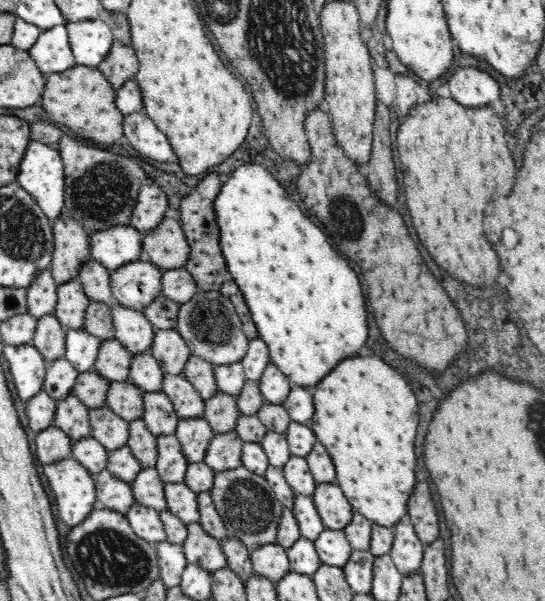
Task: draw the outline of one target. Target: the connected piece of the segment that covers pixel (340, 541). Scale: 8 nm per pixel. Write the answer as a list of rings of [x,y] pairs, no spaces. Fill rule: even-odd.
[[[325,529],[321,536],[314,542],[318,556],[322,563],[345,567],[345,563],[351,557],[351,545],[345,536],[344,531]]]

